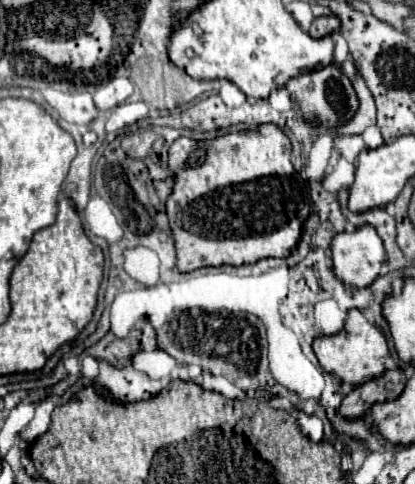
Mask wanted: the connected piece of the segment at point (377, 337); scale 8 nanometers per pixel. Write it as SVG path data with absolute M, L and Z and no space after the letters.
M354 308L348 312L342 332L332 336L318 336L314 340L314 354L328 374L336 374L342 382L350 382L356 386L374 376L380 376L386 370L384 358L388 356L388 344L384 334L374 324L370 324L360 310Z

